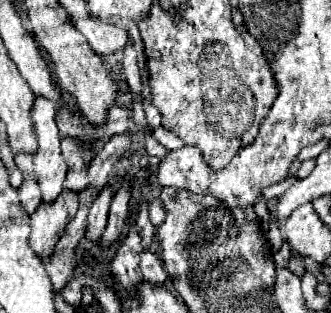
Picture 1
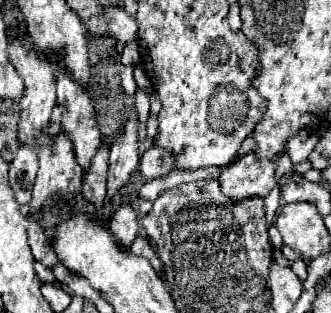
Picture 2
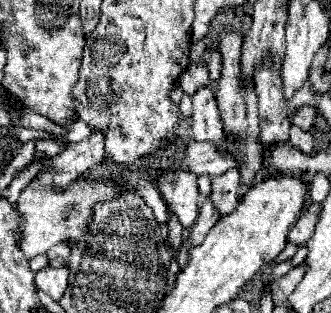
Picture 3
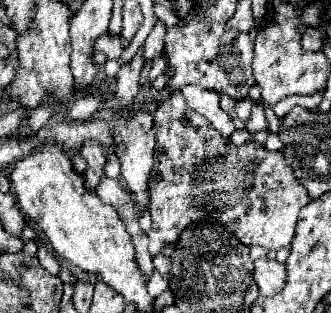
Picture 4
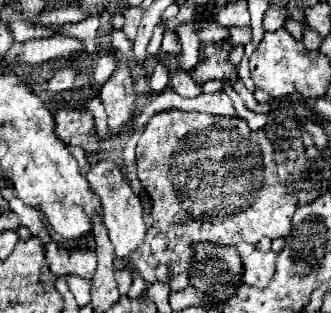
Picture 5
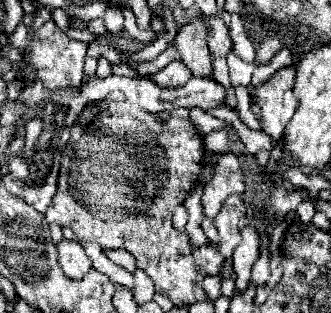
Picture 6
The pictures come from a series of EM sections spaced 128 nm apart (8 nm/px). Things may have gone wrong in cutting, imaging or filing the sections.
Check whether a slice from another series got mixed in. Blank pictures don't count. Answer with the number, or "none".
none

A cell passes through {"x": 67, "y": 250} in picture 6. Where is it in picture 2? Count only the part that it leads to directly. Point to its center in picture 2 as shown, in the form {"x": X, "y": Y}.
{"x": 286, "y": 289}

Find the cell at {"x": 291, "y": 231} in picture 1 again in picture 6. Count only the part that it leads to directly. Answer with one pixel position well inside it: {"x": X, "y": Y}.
{"x": 134, "y": 212}

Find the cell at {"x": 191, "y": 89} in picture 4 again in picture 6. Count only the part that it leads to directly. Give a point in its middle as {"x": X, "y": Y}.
{"x": 175, "y": 74}

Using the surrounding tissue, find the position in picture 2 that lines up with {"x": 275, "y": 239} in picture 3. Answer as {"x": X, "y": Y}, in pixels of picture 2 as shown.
{"x": 55, "y": 239}

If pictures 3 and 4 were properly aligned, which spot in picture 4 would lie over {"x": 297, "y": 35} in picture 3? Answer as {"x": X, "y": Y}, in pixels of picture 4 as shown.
{"x": 33, "y": 35}

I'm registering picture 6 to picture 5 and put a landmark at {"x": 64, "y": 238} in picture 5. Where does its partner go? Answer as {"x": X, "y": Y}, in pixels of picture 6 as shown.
{"x": 266, "y": 238}

